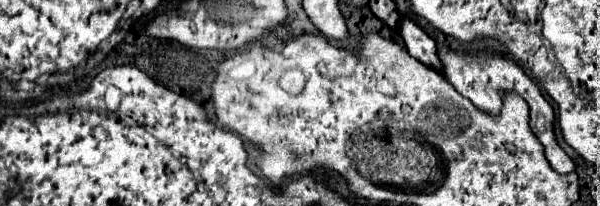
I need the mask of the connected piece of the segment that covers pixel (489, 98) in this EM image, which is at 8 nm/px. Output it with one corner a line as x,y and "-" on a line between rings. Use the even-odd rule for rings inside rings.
441,46
437,50
439,50
439,58
445,64
445,78
465,98
469,98
481,112
485,112
489,116
499,116
499,112
503,108
503,96
501,94
503,92
515,92
515,94
519,94
529,104
529,110
531,110
531,130
539,138
539,142
543,144
545,158
549,160
549,164
553,166
553,170
559,172
559,174
571,174
571,172
575,172
573,160
561,150
561,146
555,140
555,132
553,132
555,112
553,112
553,106
543,98
539,86
525,74
525,70
519,64
515,64
511,60
501,60
501,58
487,60
483,54
475,54
475,56
455,54
455,52
449,52
449,50
441,48

